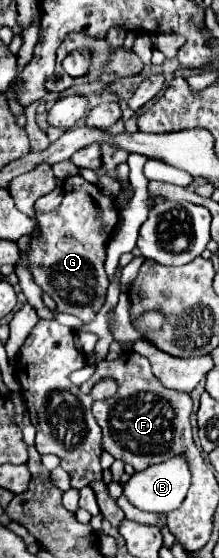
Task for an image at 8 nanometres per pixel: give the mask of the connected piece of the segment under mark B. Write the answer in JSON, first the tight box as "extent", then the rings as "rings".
{"extent":[124,457,190,513],"rings":[[[174,457],[174,459],[168,459],[160,465],[152,465],[152,467],[140,471],[140,473],[134,473],[130,477],[130,481],[126,483],[124,495],[134,507],[138,507],[142,511],[170,513],[176,507],[180,507],[180,503],[186,497],[188,487],[190,487],[190,471],[188,471],[186,459],[184,457]]]}

